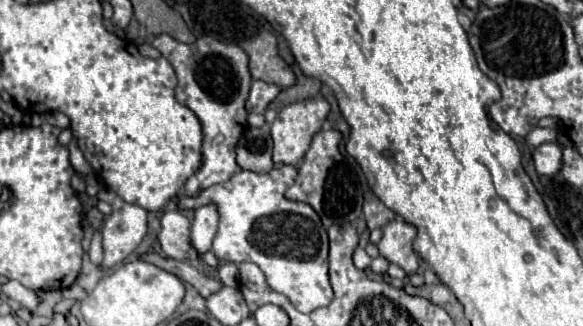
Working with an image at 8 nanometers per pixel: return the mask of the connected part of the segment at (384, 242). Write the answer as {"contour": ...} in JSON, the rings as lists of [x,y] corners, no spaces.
{"contour":[[[396,217],[382,231],[384,231],[384,235],[382,235],[380,243],[378,243],[380,257],[384,257],[390,263],[396,263],[408,275],[416,273],[418,255],[412,249],[412,241],[416,237],[416,227],[402,221],[400,217]]]}

